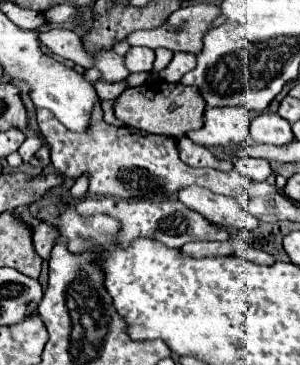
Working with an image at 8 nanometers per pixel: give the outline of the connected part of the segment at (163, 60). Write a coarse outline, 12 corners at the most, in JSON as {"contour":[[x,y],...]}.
{"contour":[[163,47],[155,50],[153,72],[163,70],[173,52]]}

